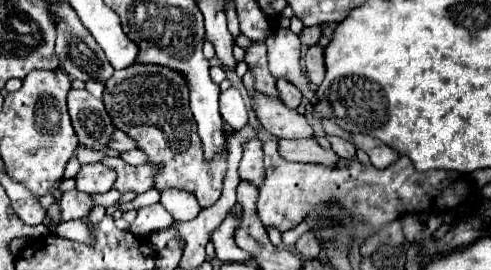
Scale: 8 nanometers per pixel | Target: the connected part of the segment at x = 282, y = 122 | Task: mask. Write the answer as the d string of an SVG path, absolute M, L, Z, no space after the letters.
M255 90L251 96L251 106L253 106L253 112L257 114L257 120L273 136L279 136L279 138L313 136L313 128L307 122L307 118L297 110L287 108L281 100L273 100L271 96Z

